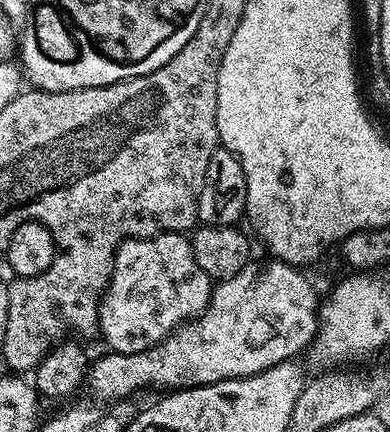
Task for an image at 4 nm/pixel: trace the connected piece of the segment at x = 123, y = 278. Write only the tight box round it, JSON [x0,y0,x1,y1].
[98,233,212,355]

